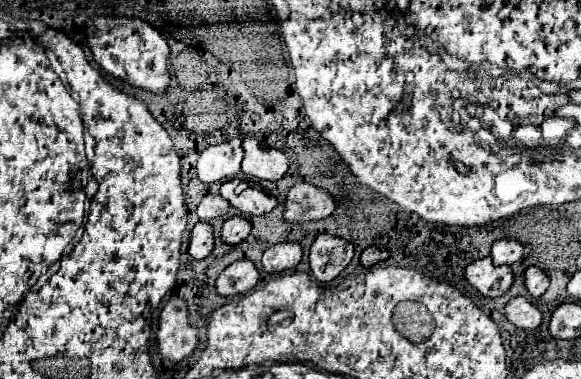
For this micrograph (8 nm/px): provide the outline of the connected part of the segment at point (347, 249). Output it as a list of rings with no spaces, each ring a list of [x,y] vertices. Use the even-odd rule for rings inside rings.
[[[317,235],[311,245],[309,265],[317,281],[333,281],[353,259],[353,245],[341,237]]]

